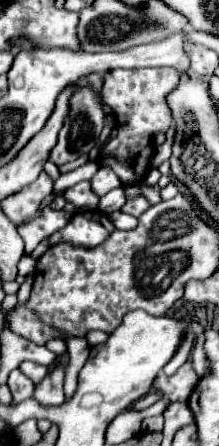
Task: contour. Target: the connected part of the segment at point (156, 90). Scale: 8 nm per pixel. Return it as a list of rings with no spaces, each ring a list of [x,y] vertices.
[[[116,68],[104,74],[102,98],[116,116],[118,132],[100,148],[98,164],[112,168],[122,186],[138,184],[144,180],[154,156],[154,134],[166,132],[172,126],[170,108],[166,108],[166,92],[170,92],[170,88],[176,88],[174,68]]]

